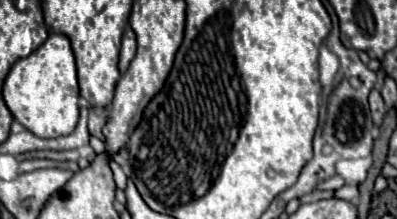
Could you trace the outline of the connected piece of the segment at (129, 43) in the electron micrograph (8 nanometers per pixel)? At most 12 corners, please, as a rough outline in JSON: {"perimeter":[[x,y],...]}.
{"perimeter":[[126,27],[120,49],[120,73],[128,69],[136,53],[136,35]]}

